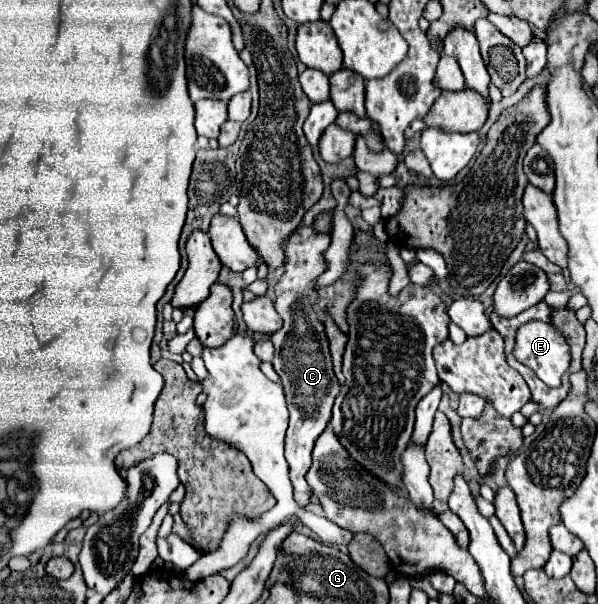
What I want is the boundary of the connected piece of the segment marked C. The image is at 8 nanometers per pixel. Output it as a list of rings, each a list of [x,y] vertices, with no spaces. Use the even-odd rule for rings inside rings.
[[[301,225],[291,235],[283,239],[283,253],[285,253],[285,273],[275,285],[275,309],[283,317],[283,327],[271,335],[271,343],[275,347],[273,369],[281,377],[281,385],[285,389],[291,423],[287,429],[285,439],[285,459],[289,463],[291,483],[295,501],[301,507],[309,505],[313,495],[311,487],[305,481],[305,475],[311,467],[311,451],[317,437],[325,431],[331,419],[331,407],[335,397],[339,395],[339,383],[333,373],[333,363],[329,355],[329,341],[325,335],[323,319],[313,311],[319,295],[317,295],[317,279],[321,273],[327,271],[325,251],[331,245],[331,235],[315,231],[313,225]]]

